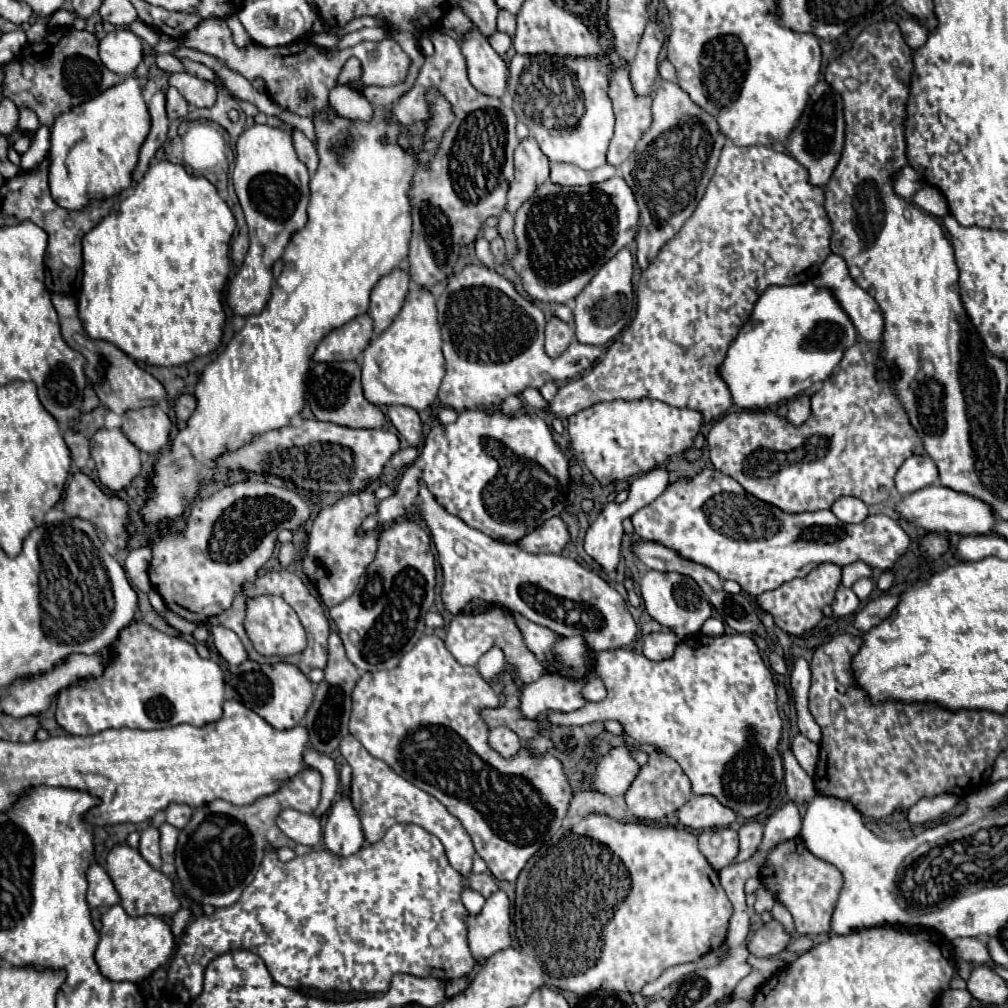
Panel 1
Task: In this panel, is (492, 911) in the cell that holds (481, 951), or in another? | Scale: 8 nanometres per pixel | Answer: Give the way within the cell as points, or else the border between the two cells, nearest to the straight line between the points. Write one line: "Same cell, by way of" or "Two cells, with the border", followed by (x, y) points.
Same cell, by way of (488, 934)

